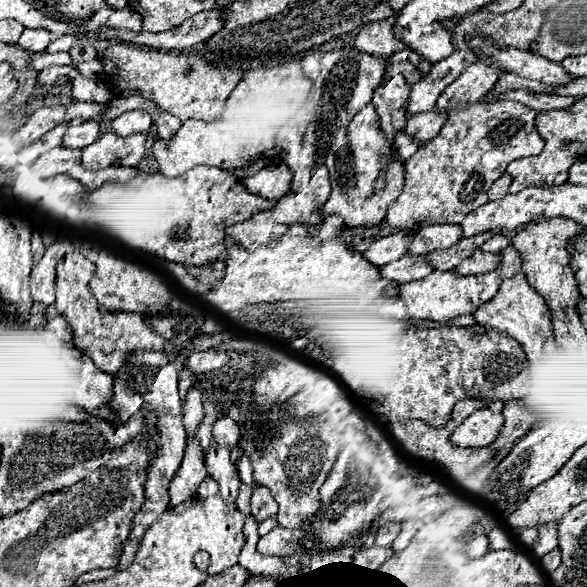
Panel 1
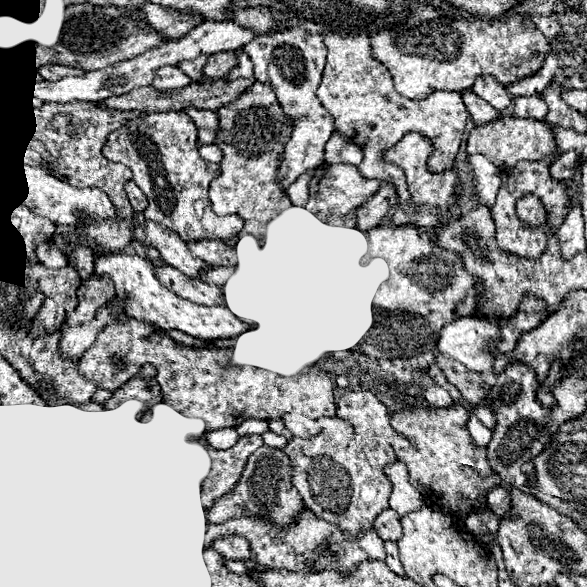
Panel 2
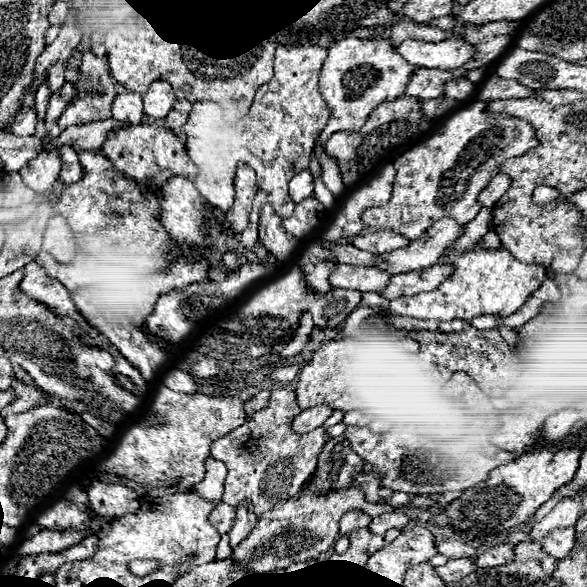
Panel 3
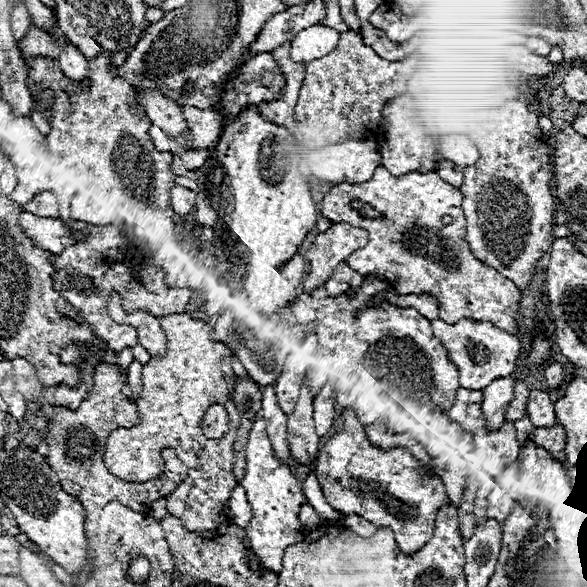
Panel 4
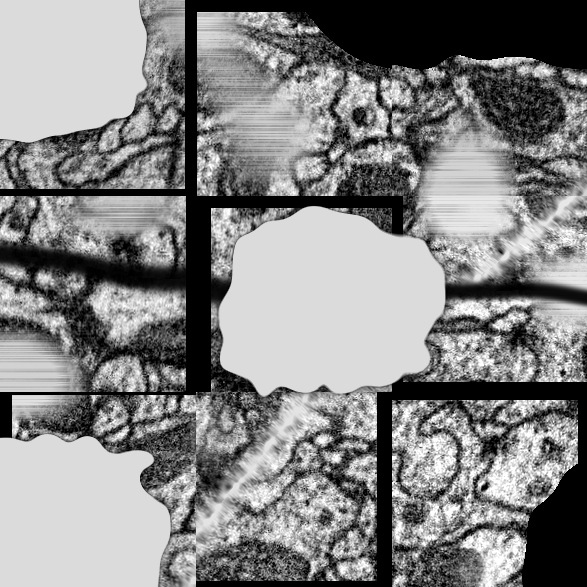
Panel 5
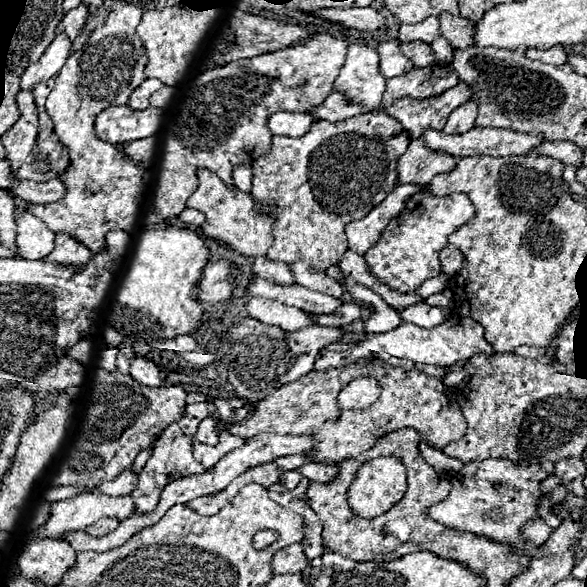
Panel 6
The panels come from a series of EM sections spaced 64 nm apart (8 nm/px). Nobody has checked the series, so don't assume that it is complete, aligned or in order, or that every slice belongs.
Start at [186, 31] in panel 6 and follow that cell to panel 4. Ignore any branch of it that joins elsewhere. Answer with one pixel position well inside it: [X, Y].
[507, 201]

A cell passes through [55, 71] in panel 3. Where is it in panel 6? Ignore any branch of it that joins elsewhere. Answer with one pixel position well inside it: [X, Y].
[74, 20]

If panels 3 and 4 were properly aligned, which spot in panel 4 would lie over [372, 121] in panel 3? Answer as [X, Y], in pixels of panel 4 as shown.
[433, 359]

